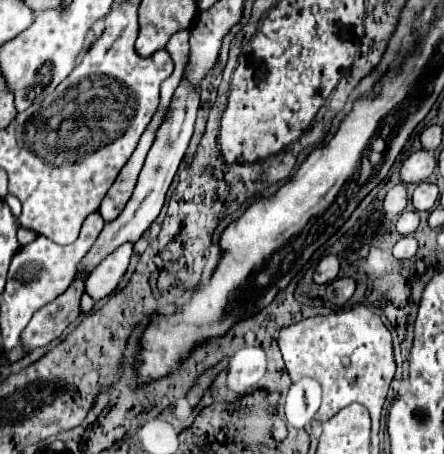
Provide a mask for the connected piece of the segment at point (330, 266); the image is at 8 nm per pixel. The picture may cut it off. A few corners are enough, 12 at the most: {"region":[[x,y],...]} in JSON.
{"region":[[325,256],[313,280],[317,284],[329,284],[337,278],[337,256]]}

